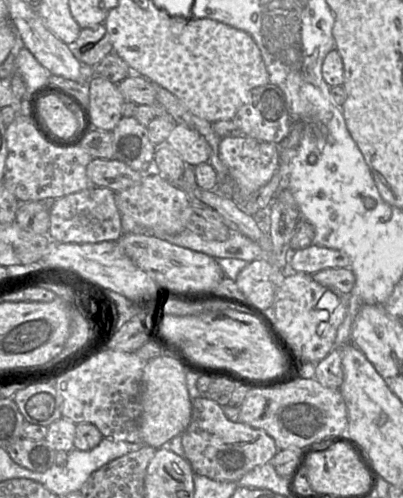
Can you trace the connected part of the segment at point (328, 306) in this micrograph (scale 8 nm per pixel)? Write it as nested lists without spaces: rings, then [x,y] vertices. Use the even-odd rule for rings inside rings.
[[[289,270],[277,289],[269,318],[299,363],[317,363],[335,347],[339,326],[348,311],[348,296],[317,283],[311,275]]]

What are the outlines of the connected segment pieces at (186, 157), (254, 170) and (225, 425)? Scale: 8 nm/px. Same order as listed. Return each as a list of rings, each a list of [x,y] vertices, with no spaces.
[[[181,124],[175,125],[166,143],[176,152],[186,165],[197,166],[209,161],[209,146],[204,138]]]
[[[225,137],[219,143],[219,157],[227,167],[232,183],[241,199],[267,184],[279,166],[279,145],[251,137]]]
[[[204,395],[192,399],[191,421],[181,436],[185,458],[194,473],[217,481],[238,481],[256,466],[272,461],[278,451],[265,430],[230,421],[222,406]]]

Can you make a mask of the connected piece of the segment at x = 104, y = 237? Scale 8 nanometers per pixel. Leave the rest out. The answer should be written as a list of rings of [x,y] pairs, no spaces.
[[[102,187],[89,188],[50,202],[48,237],[58,243],[116,242],[122,235],[121,214],[115,203],[115,193]]]

